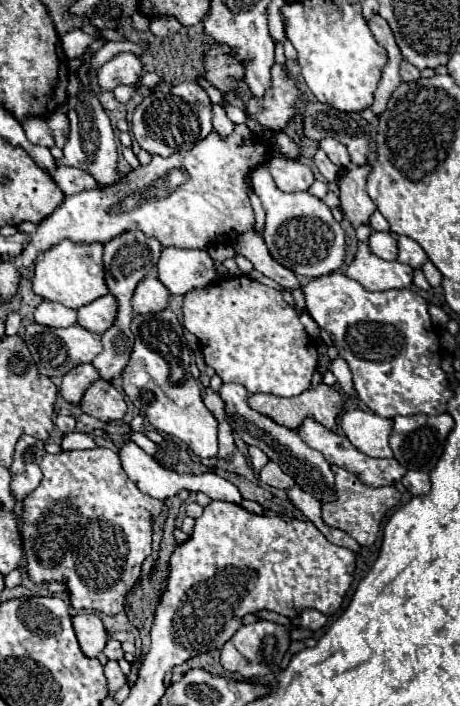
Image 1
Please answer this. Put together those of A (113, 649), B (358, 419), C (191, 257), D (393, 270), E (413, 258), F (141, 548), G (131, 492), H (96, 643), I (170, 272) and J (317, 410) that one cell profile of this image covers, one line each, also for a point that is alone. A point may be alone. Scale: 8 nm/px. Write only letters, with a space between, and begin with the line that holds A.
A
B
C I
D
E
F G
H
J

